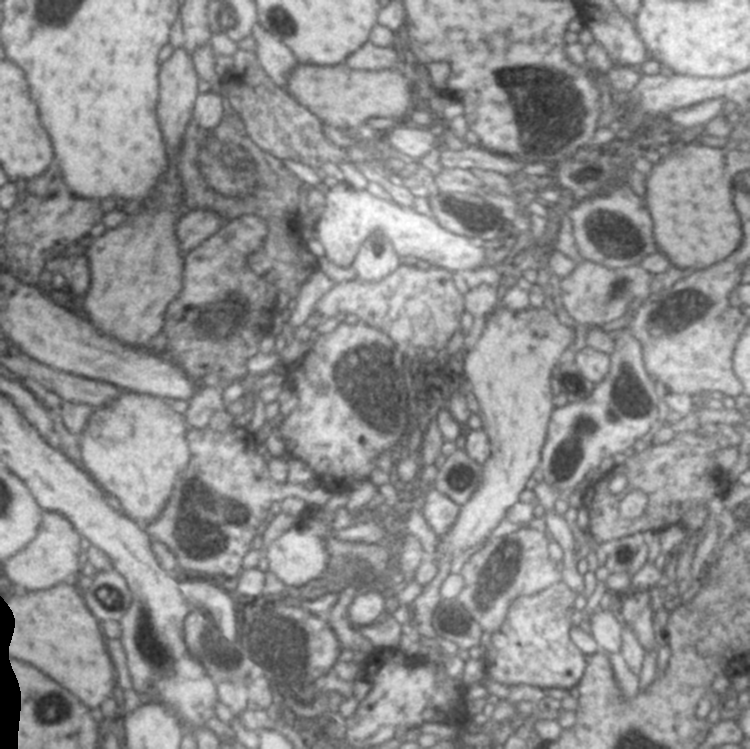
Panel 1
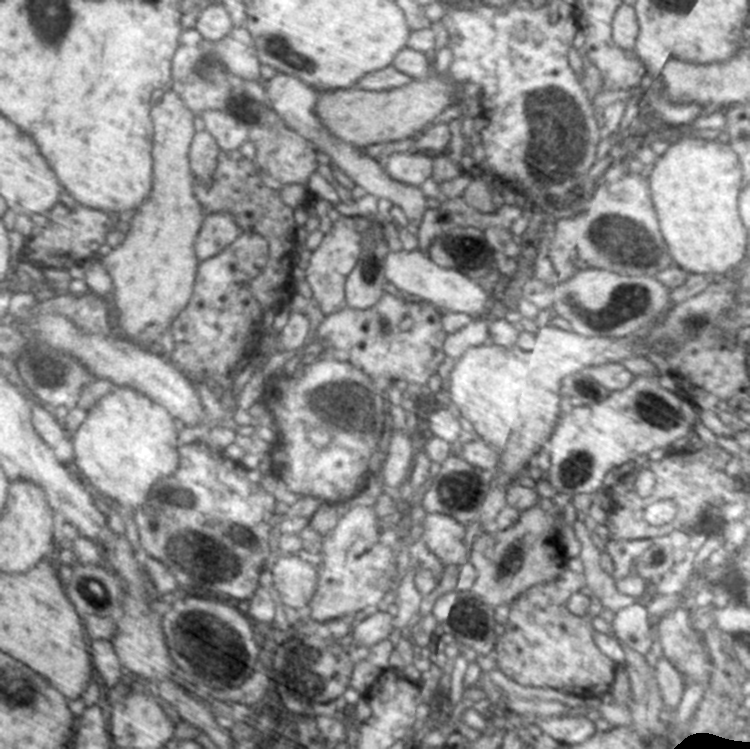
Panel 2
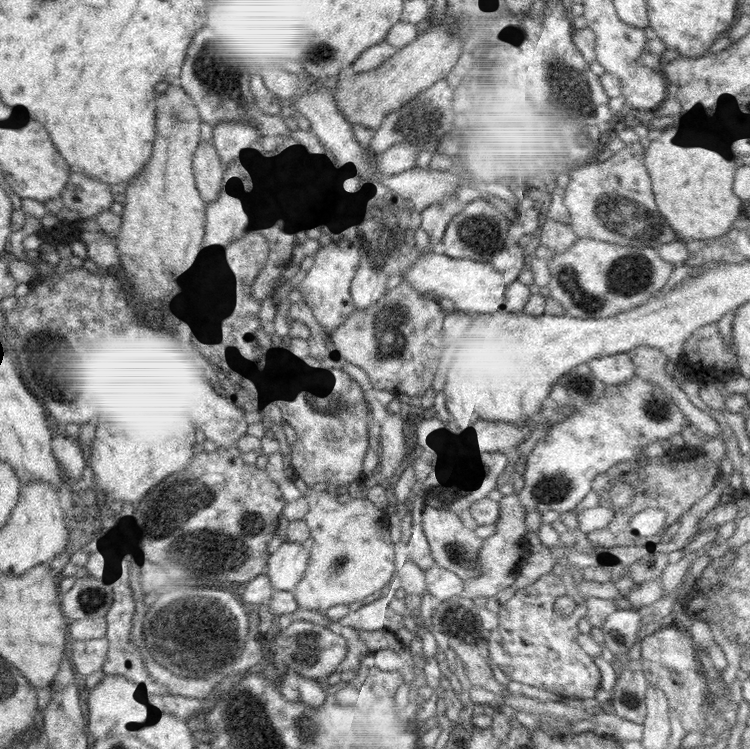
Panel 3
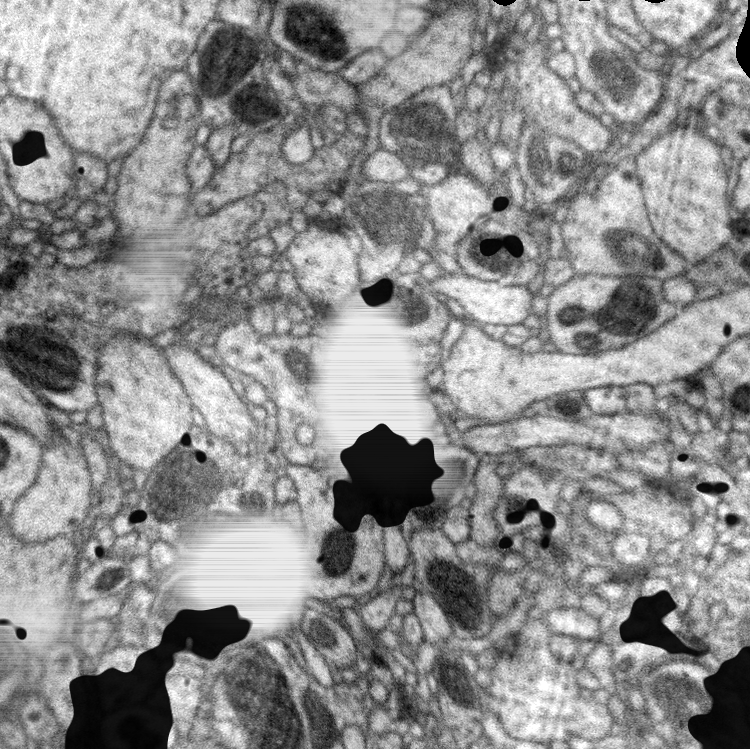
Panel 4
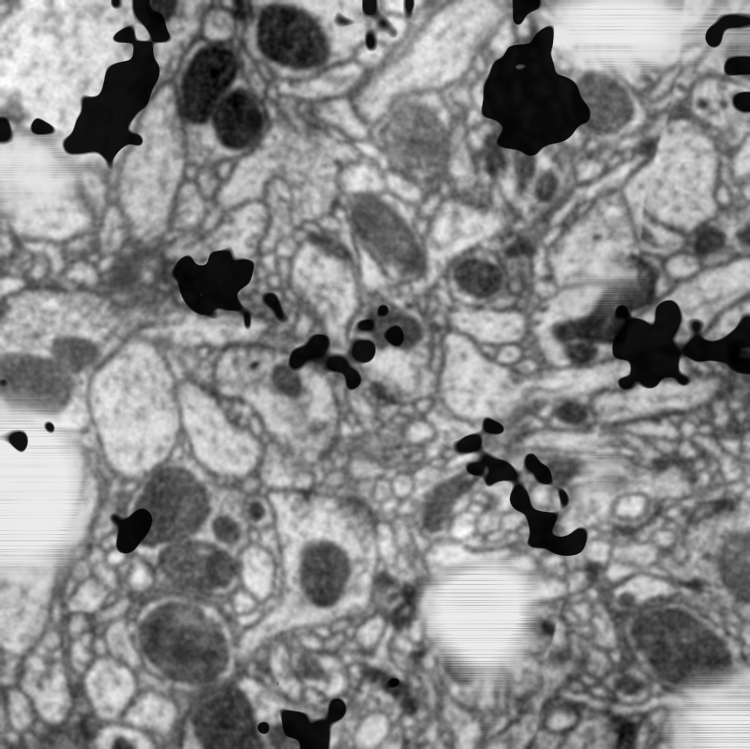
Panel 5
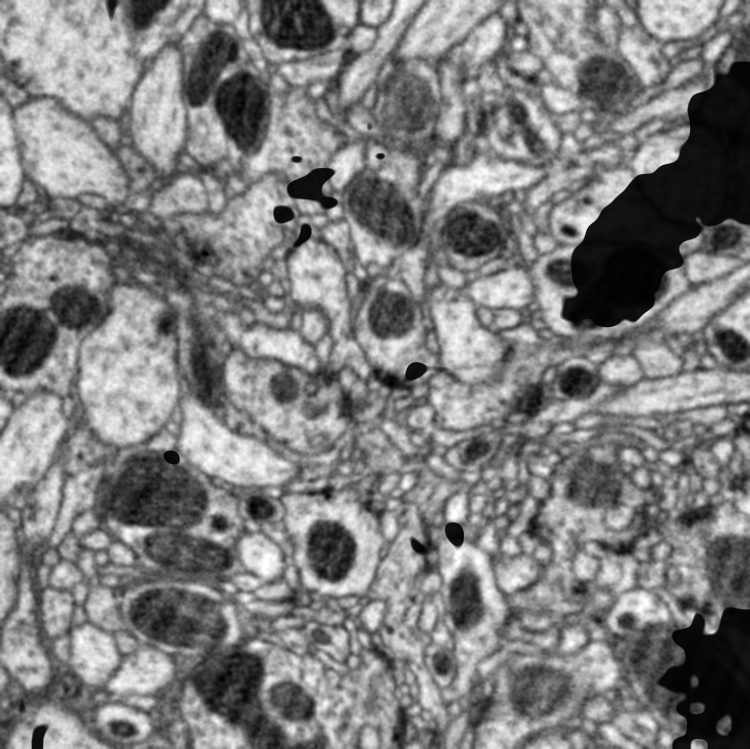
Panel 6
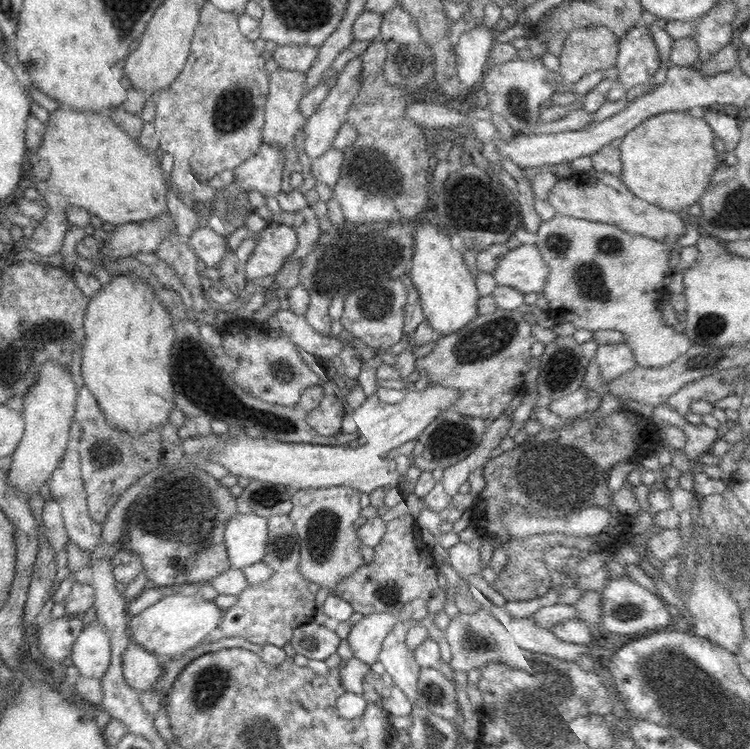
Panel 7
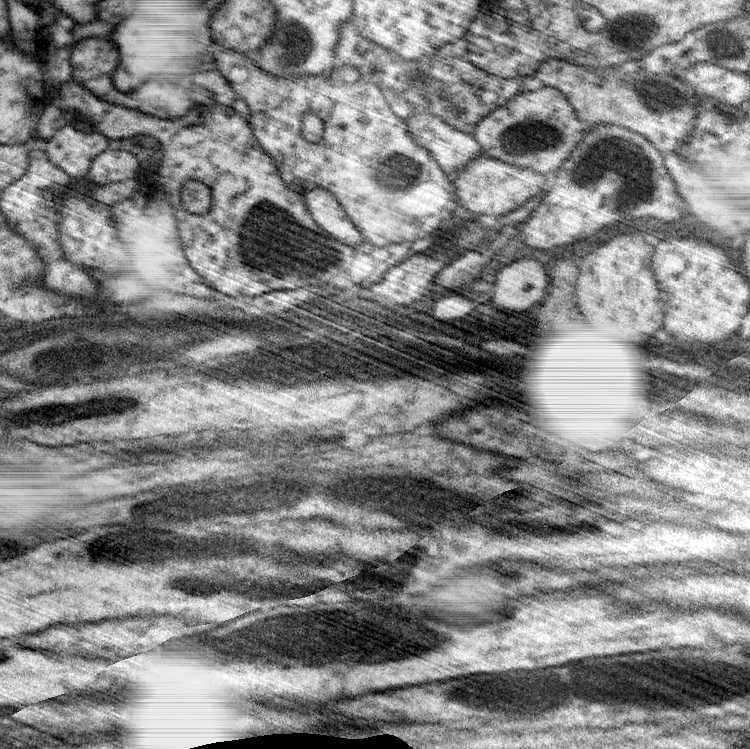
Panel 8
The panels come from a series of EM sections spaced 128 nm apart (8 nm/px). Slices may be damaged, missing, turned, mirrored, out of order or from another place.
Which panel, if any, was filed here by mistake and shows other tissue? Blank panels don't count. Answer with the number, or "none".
8

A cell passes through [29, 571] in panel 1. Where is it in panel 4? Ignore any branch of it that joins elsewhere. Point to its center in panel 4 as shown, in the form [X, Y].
[56, 506]

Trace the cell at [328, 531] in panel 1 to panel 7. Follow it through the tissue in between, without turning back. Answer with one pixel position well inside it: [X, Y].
[247, 539]

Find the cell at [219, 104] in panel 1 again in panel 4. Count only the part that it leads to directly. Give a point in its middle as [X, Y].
[201, 169]

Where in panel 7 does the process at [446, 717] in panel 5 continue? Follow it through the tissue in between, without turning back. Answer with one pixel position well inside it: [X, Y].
[403, 567]

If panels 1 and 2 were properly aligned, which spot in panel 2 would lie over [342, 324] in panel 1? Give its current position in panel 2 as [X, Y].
[330, 356]

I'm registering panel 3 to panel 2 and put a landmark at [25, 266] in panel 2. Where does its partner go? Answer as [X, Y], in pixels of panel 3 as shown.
[30, 250]

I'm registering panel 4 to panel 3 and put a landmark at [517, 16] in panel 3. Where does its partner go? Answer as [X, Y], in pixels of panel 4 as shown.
[513, 22]

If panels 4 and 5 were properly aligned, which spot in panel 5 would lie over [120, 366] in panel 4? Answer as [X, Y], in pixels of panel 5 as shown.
[121, 390]

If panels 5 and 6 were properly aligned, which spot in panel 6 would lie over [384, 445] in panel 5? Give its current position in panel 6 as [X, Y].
[399, 437]

